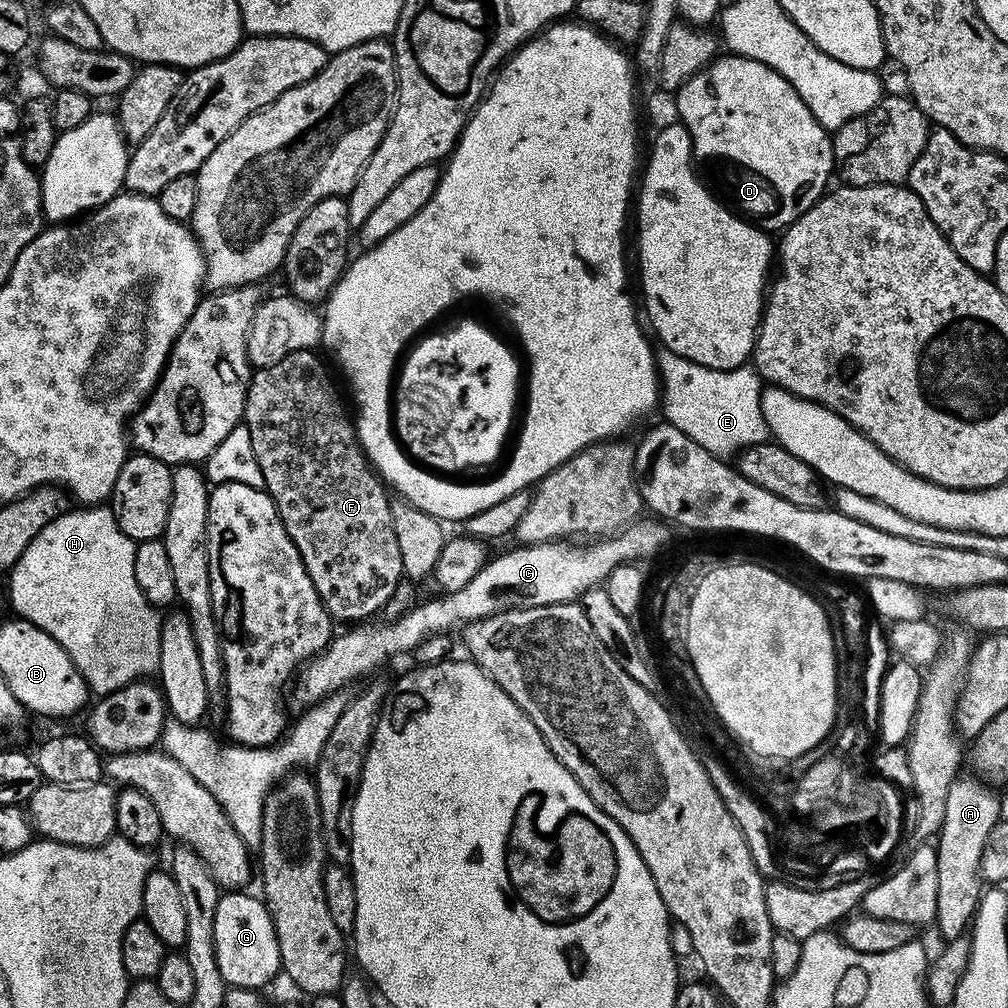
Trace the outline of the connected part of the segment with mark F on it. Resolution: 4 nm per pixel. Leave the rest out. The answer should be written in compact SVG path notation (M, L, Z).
M303 348L286 354L282 362L269 368L257 368L248 381L243 427L250 430L254 458L262 470L263 489L274 502L290 534L290 542L298 546L298 554L318 590L318 598L333 621L364 622L375 612L384 612L396 588L405 579L398 537L394 535L392 500L389 489L368 463L360 441L356 439L353 417L344 409L328 372L315 351Z

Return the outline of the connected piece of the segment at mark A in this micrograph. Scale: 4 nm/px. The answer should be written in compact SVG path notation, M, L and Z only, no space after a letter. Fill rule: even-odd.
M957 775L956 780L950 786L950 794L946 794L946 818L942 822L940 831L934 840L936 850L936 877L938 878L938 898L936 899L936 919L934 927L940 931L941 941L947 942L965 935L970 925L976 919L976 910L980 906L982 895L982 877L980 875L980 859L982 850L990 838L990 830L1000 823L1001 793L996 792L995 787L981 782L975 775Z

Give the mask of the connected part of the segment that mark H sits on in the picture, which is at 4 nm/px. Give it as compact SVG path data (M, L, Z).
M80 506L75 510L69 510L58 518L54 518L34 537L30 546L26 546L22 558L18 558L18 562L10 570L9 576L12 577L8 580L8 596L12 599L13 610L16 611L13 613L19 619L29 620L34 626L46 630L46 634L50 634L50 638L54 638L54 642L58 642L58 646L62 646L62 650L66 650L66 654L70 654L70 662L74 662L74 666L88 683L89 689L93 693L103 694L112 692L115 688L126 686L133 680L151 677L151 672L153 675L159 669L158 654L160 653L160 621L162 616L150 602L146 602L146 594L142 594L142 590L138 590L138 582L134 582L134 554L136 553L137 541L122 534L111 507Z

